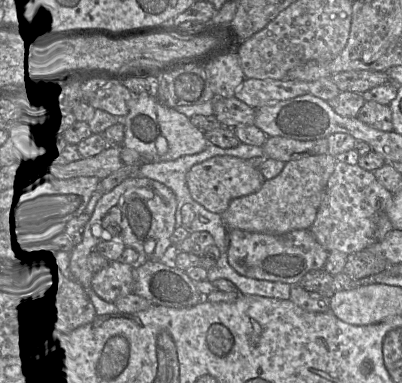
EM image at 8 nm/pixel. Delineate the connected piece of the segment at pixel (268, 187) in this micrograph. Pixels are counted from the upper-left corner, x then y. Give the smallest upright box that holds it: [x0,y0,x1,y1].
[221,154,337,235]

